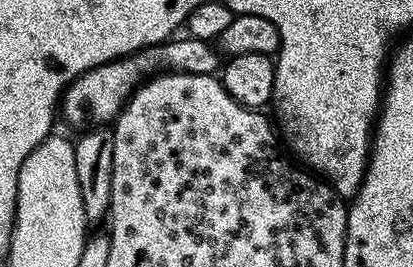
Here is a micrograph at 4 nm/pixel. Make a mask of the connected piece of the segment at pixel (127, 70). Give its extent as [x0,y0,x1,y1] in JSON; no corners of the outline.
[61,36,221,128]

